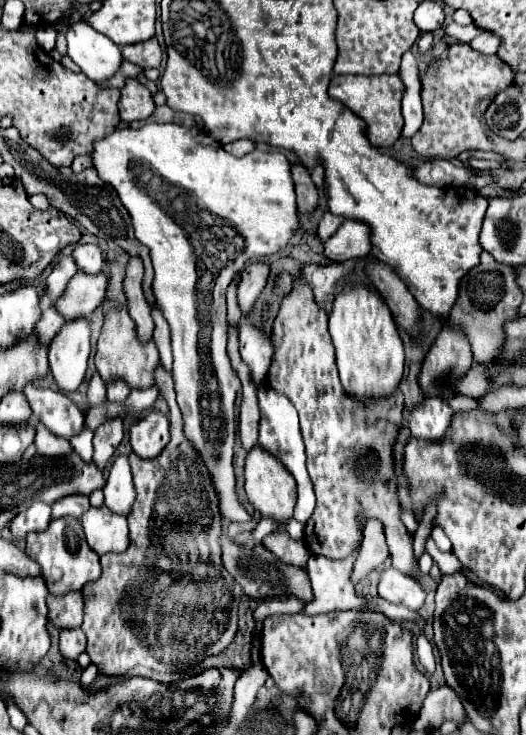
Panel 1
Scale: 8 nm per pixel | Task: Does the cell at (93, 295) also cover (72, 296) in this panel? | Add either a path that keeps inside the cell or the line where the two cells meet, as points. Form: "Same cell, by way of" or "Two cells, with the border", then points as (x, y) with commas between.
Same cell, by way of (83, 290)

